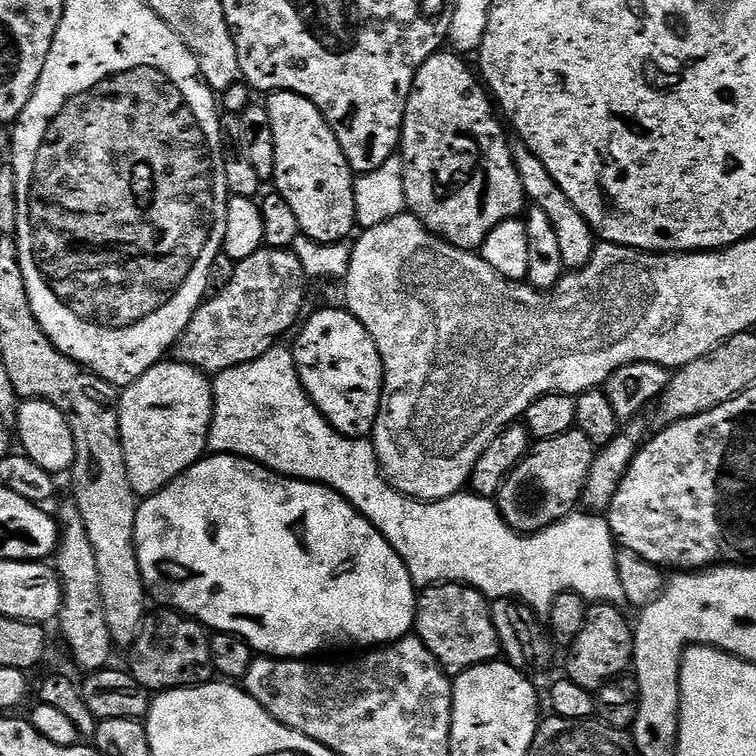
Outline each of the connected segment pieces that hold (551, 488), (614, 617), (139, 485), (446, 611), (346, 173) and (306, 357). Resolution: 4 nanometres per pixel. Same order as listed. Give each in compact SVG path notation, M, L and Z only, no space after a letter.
M579 430L567 432L558 438L535 441L518 466L510 470L494 497L502 518L516 532L531 534L573 515L580 504L580 495L584 492L593 459L594 446L590 438Z
M593 603L586 614L586 626L582 626L582 634L578 634L576 641L567 649L567 679L593 694L599 693L602 685L615 676L625 675L634 664L634 628L620 611L615 604Z
M179 362L154 365L119 393L120 441L130 486L137 497L152 496L205 455L212 425L212 380Z
M433 584L423 589L416 601L414 635L434 654L440 669L452 678L474 666L491 664L502 656L489 597L468 584Z
M277 90L267 97L266 107L270 126L274 126L275 191L294 210L303 235L320 244L347 241L347 236L353 235L352 228L357 227L356 181L338 138L334 138L318 106L298 94Z
M343 307L340 308L324 308L321 312L314 313L308 321L305 319L295 333L296 345L291 345L290 351L296 359L296 369L304 392L326 418L329 426L343 436L368 438L376 426L380 399L384 393L384 367L374 338L370 338L358 318L354 318Z

